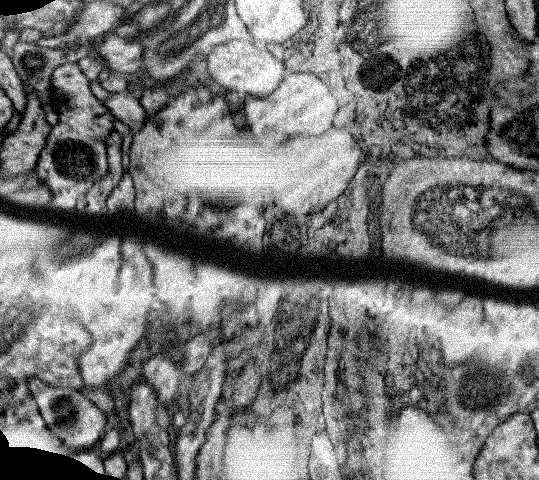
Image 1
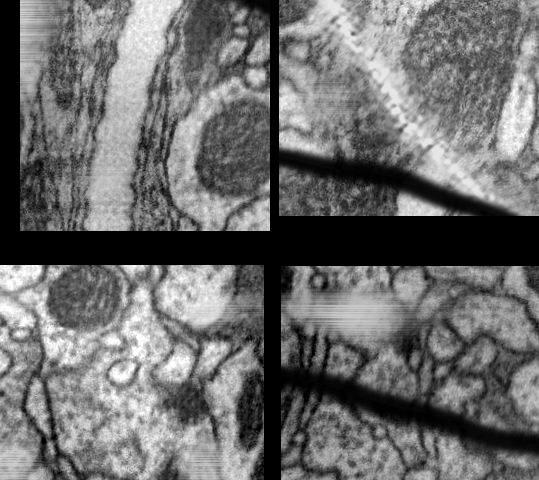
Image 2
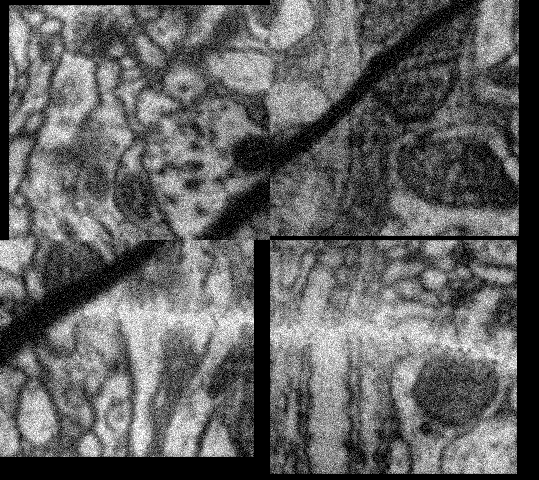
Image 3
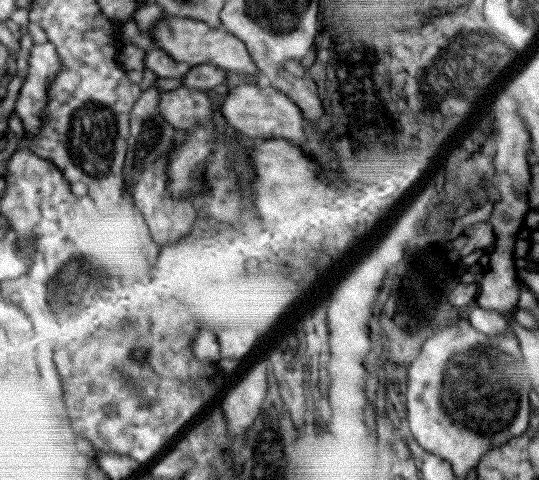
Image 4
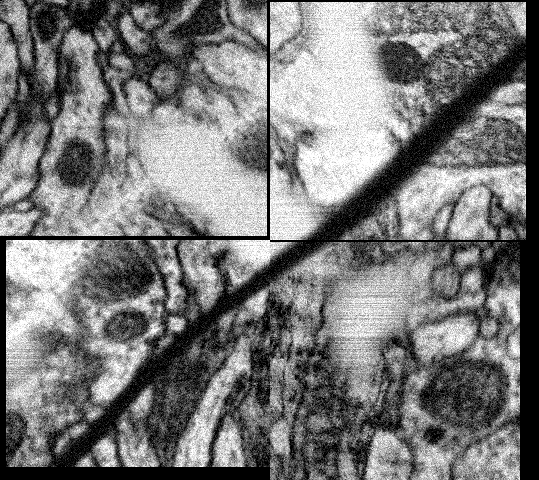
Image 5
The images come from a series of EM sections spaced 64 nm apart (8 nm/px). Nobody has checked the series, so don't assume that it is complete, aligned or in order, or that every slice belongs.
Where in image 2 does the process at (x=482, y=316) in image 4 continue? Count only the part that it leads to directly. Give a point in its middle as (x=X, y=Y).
(x=259, y=78)

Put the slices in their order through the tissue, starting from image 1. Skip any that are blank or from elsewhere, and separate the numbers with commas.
1, 5, 3, 2, 4

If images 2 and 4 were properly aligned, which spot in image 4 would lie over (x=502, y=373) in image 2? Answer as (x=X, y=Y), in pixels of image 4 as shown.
(x=225, y=93)

